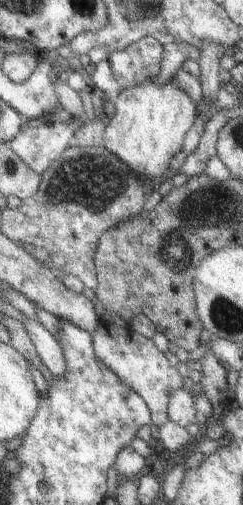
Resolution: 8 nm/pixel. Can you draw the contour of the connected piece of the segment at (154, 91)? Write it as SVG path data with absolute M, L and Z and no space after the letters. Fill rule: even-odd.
M146 79L143 83L123 89L112 101L102 146L144 179L159 177L168 170L173 156L182 150L184 137L198 116L198 106L171 79Z

